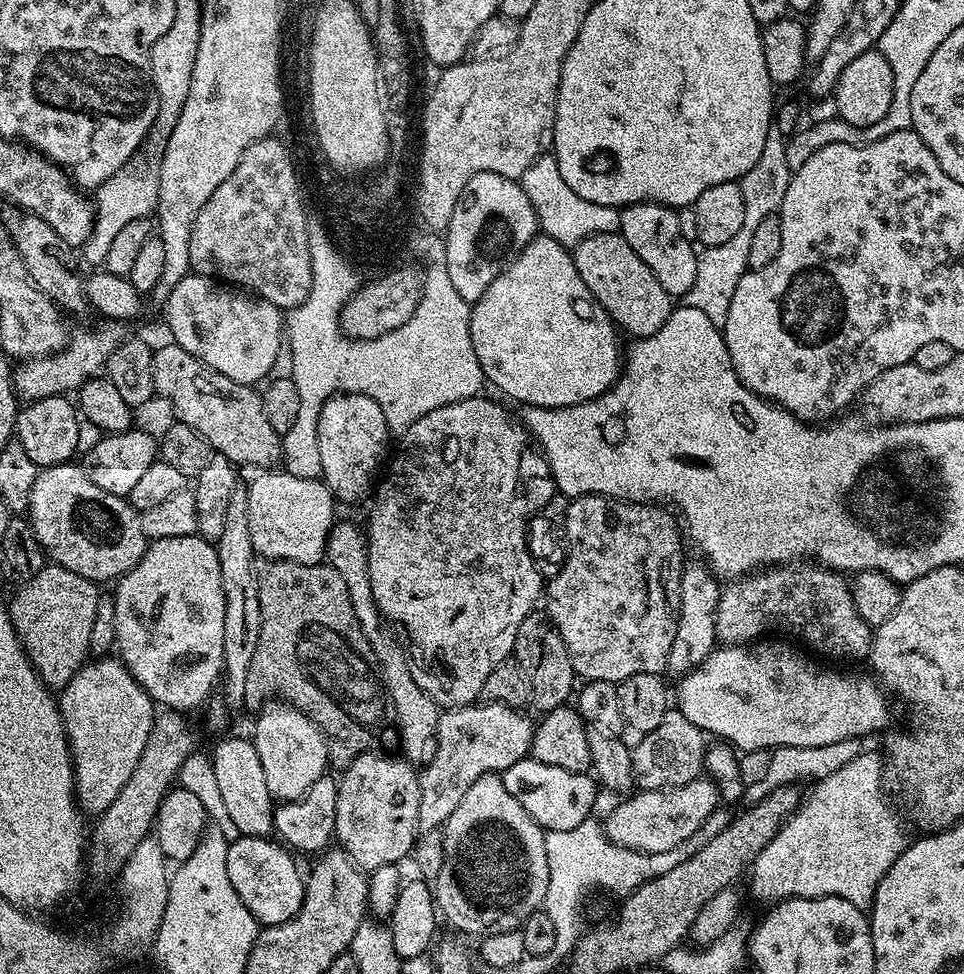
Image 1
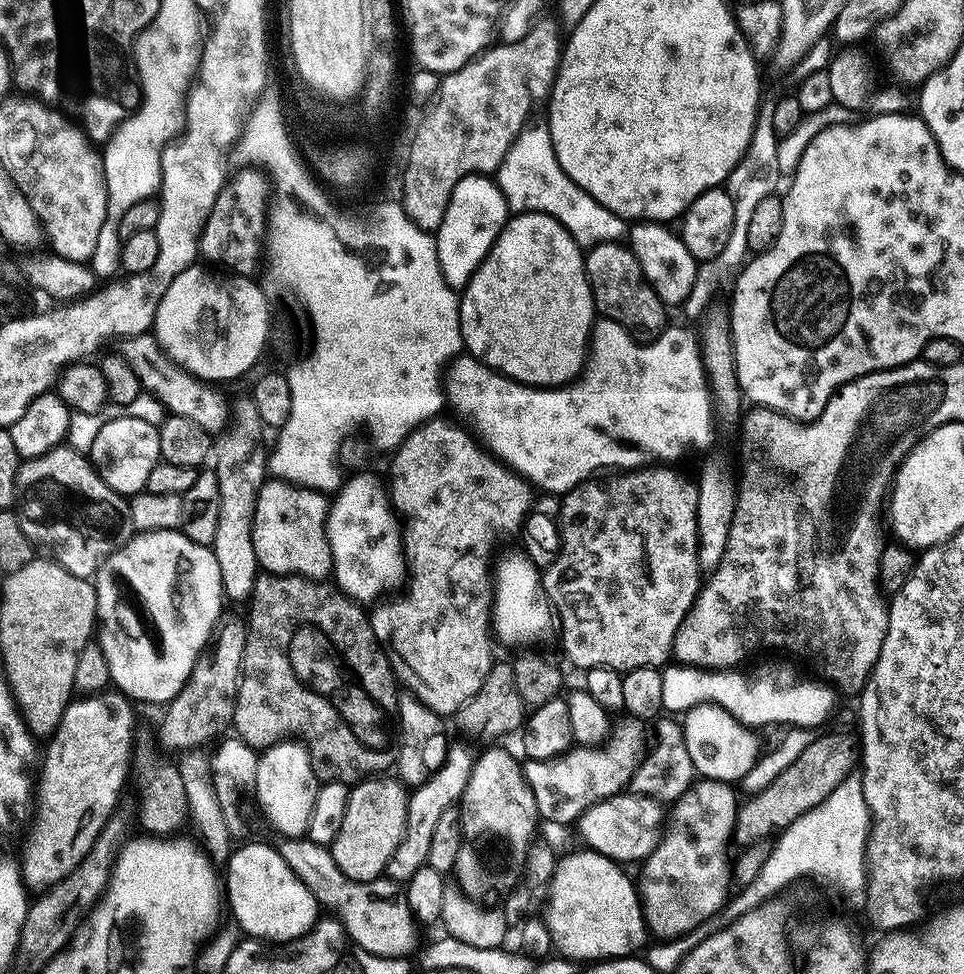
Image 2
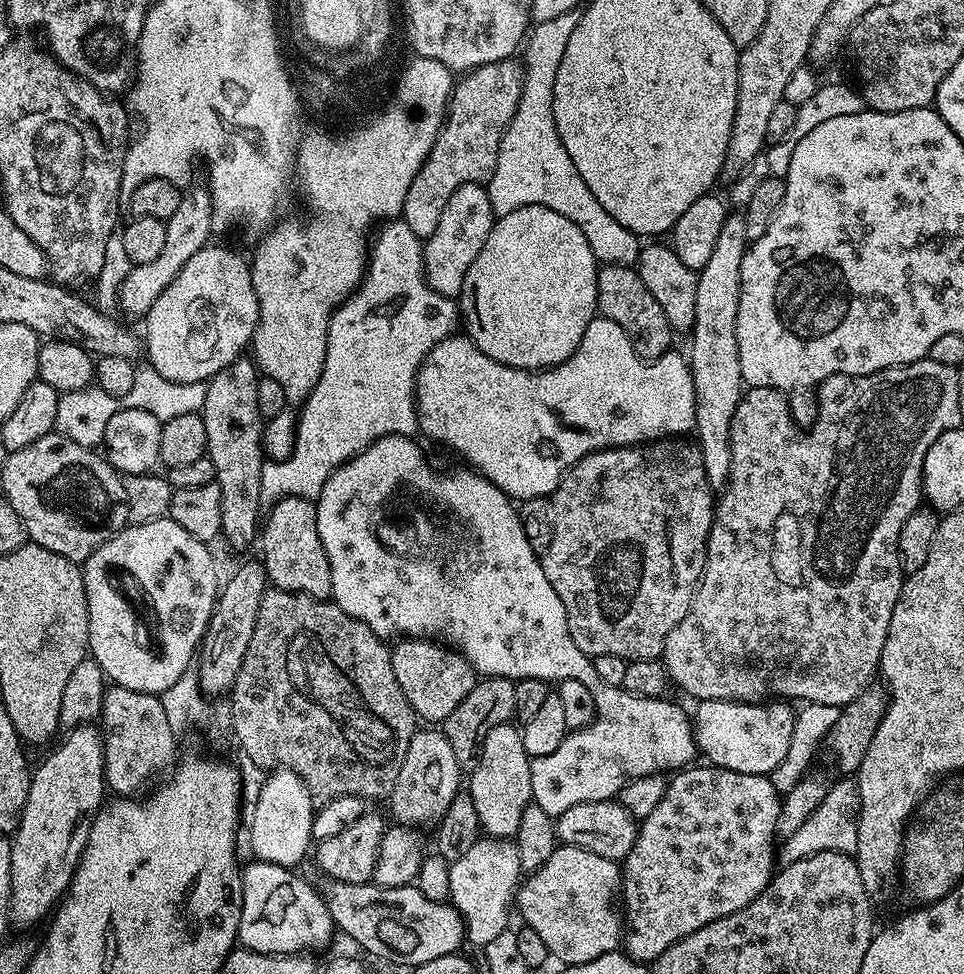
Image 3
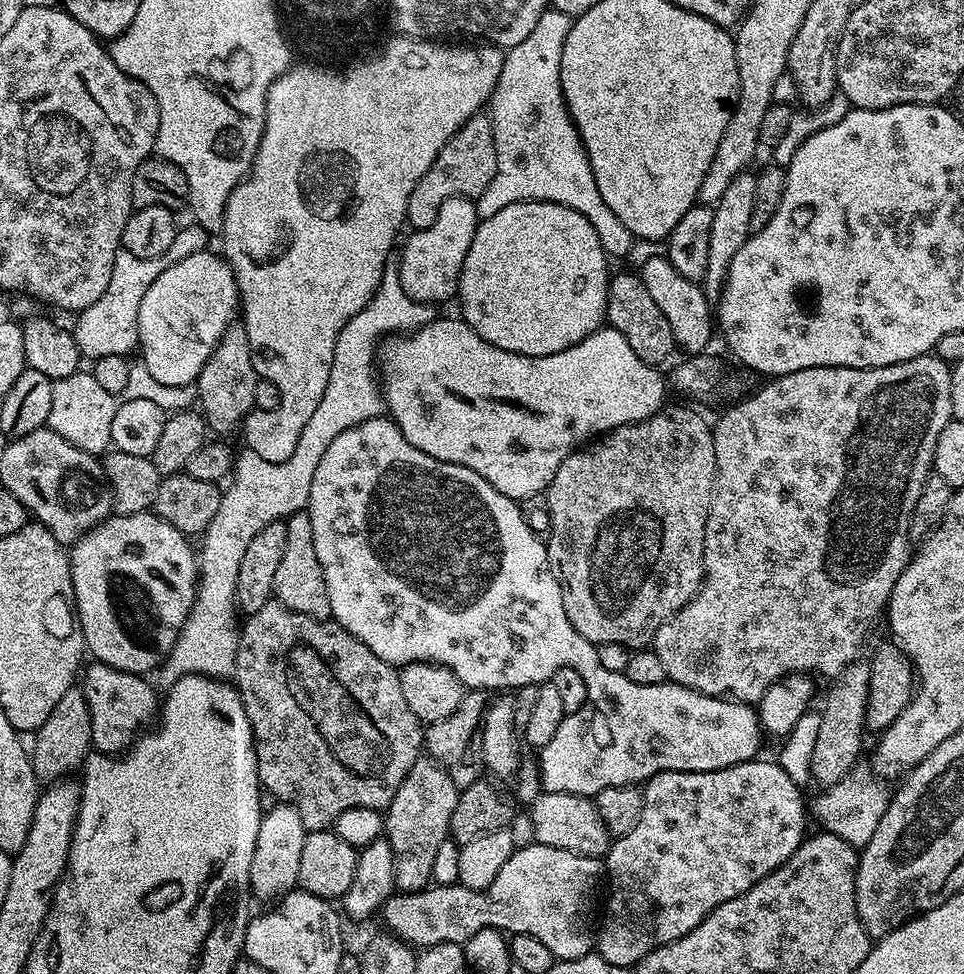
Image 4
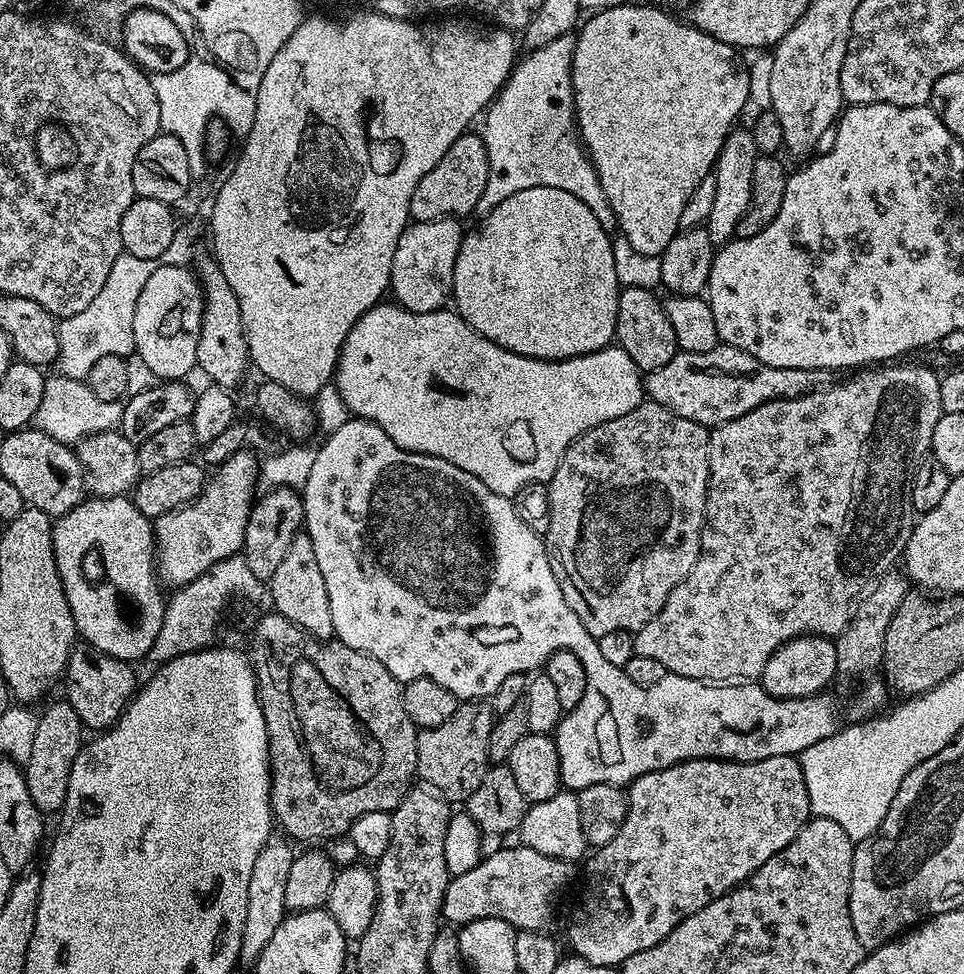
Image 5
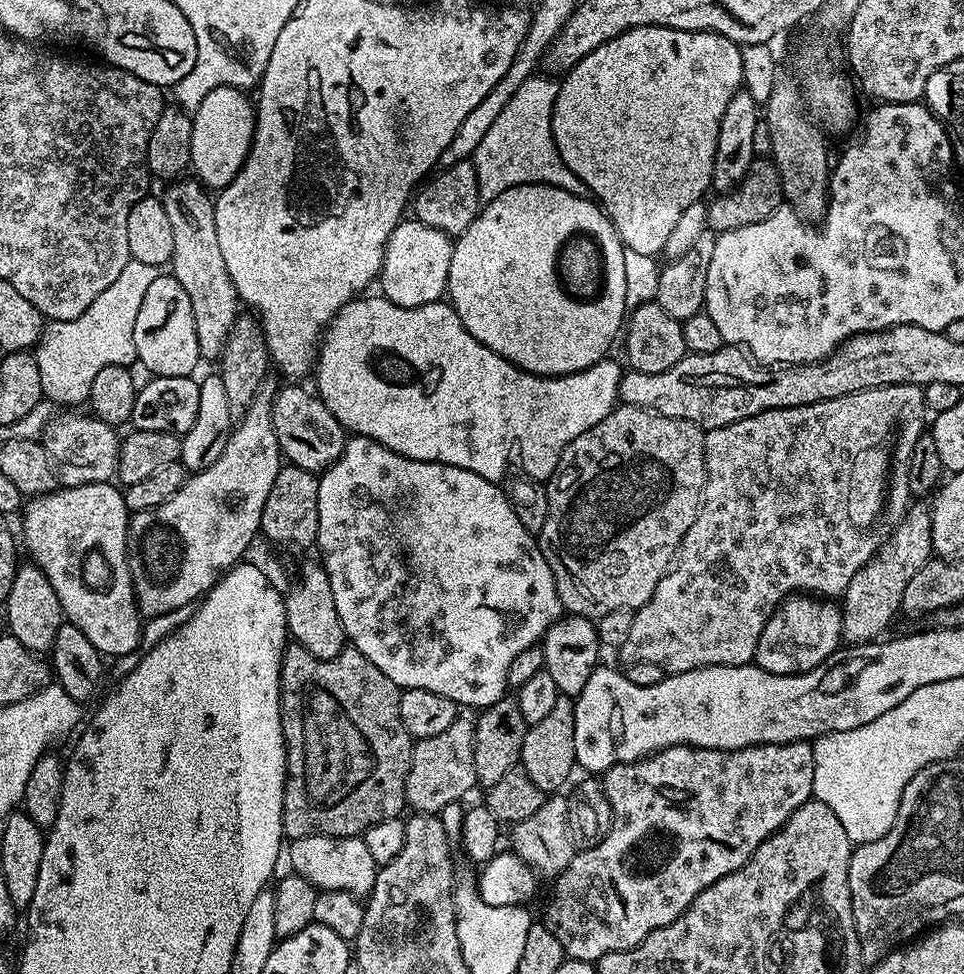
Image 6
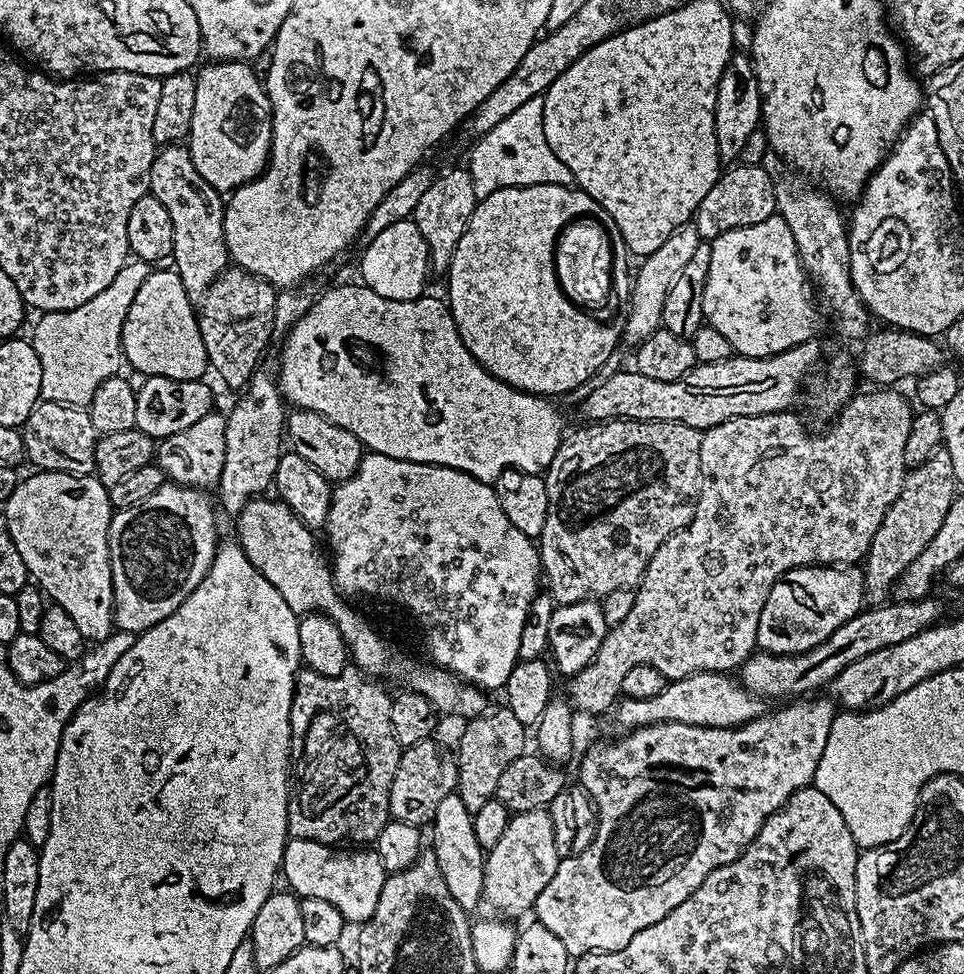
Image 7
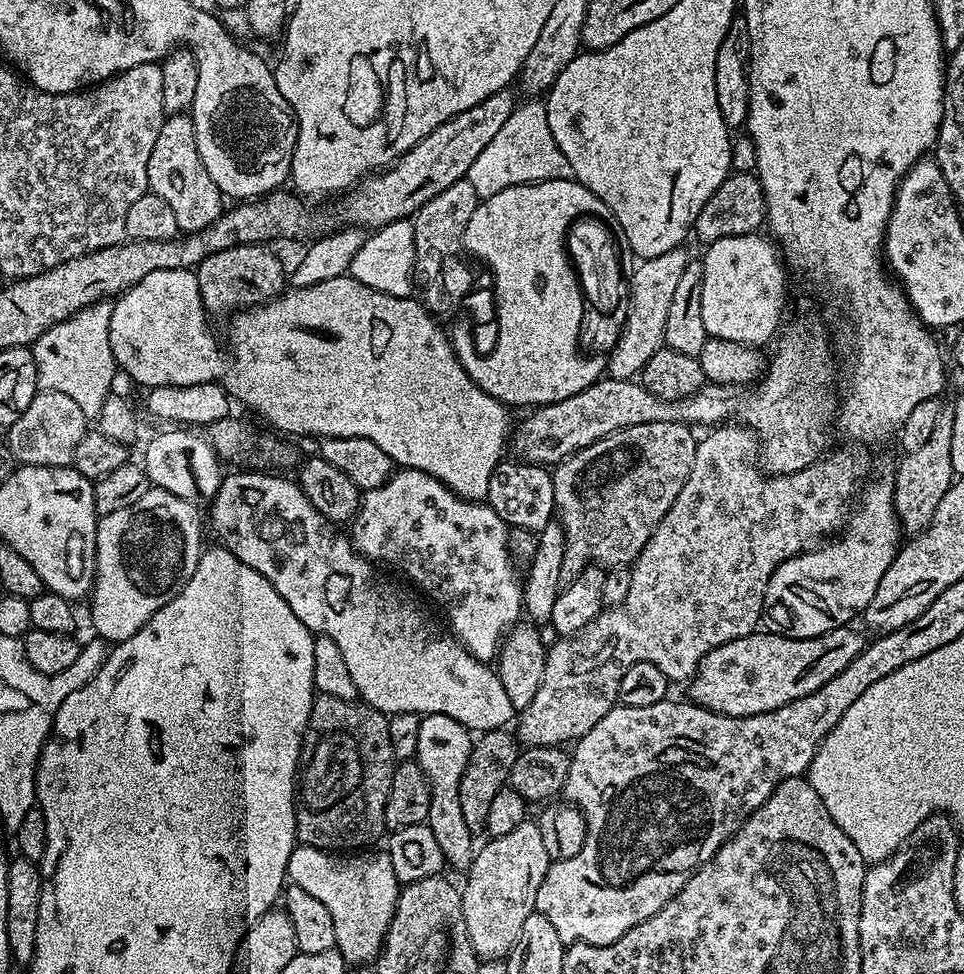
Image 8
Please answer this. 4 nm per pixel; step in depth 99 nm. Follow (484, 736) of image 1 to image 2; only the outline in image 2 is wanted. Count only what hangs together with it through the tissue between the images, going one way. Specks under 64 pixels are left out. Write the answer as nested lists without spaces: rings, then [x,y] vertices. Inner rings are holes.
[[[453,743],[449,747],[440,769],[425,784],[419,785],[411,793],[408,802],[406,830],[398,850],[394,850],[394,854],[388,863],[387,879],[406,882],[410,878],[414,878],[414,874],[423,864],[427,864],[430,854],[430,838],[434,838],[434,826],[438,826],[438,818],[442,818],[444,811],[459,805],[468,785],[473,763],[474,753],[472,754],[471,750],[464,744]]]

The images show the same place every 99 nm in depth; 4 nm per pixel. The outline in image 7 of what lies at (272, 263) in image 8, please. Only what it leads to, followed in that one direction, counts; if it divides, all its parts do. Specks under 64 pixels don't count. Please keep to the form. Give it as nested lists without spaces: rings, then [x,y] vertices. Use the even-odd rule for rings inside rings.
[[[229,266],[207,289],[198,304],[197,320],[203,346],[206,347],[209,367],[230,388],[243,389],[252,378],[254,370],[263,359],[262,354],[271,345],[277,289],[272,284],[250,275],[245,268]]]

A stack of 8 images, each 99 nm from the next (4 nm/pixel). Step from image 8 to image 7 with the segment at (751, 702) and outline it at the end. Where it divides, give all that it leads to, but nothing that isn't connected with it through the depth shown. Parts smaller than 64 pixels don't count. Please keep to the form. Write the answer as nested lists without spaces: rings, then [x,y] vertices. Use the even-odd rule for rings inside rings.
[[[933,598],[922,600],[899,600],[888,602],[883,606],[868,606],[850,618],[830,638],[826,638],[818,646],[805,652],[795,652],[792,656],[775,656],[759,650],[752,653],[738,669],[738,679],[745,690],[755,696],[788,696],[784,698],[800,698],[803,692],[812,694],[815,688],[831,685],[832,679],[850,666],[858,658],[866,658],[866,654],[874,654],[874,650],[882,650],[894,646],[898,642],[906,642],[906,638],[914,638],[922,630],[931,628],[941,619],[944,608]]]

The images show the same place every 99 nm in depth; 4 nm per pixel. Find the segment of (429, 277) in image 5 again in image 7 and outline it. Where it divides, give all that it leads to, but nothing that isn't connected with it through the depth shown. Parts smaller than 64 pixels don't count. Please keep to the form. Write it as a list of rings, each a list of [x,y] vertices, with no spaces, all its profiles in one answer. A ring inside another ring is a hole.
[[[409,218],[394,222],[394,226],[386,226],[378,238],[367,241],[363,246],[359,279],[364,287],[374,290],[374,294],[382,294],[382,298],[395,300],[417,300],[425,295],[424,283],[430,277],[430,261],[426,238],[422,238],[422,230],[418,230],[415,220]]]

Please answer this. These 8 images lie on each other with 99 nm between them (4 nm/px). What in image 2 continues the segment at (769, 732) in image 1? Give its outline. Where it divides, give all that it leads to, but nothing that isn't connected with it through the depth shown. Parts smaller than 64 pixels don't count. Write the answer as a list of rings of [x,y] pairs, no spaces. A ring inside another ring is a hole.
[[[676,662],[669,663],[662,671],[663,711],[668,714],[683,714],[699,704],[717,704],[740,724],[753,730],[768,728],[771,724],[788,724],[784,726],[792,730],[813,730],[819,724],[826,723],[836,708],[837,689],[819,679],[807,680],[806,677],[799,676],[792,664],[760,664],[749,672],[740,671],[744,670],[705,670],[681,666]]]

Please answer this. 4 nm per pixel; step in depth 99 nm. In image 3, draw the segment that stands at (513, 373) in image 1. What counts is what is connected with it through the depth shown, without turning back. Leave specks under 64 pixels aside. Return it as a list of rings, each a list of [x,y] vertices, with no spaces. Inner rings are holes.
[[[522,206],[493,224],[458,297],[462,328],[494,362],[543,370],[566,362],[597,315],[598,261],[582,230],[546,206]]]

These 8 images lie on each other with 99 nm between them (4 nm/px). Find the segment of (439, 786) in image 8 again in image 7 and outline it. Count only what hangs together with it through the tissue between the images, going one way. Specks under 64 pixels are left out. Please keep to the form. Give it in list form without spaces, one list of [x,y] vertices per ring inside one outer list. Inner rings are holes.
[[[459,795],[447,796],[438,806],[438,814],[434,814],[430,831],[432,831],[432,844],[430,851],[436,856],[438,866],[442,870],[442,878],[446,878],[446,886],[454,902],[462,906],[464,911],[472,914],[484,900],[484,861],[486,849],[478,842],[474,835],[474,813],[462,806]]]

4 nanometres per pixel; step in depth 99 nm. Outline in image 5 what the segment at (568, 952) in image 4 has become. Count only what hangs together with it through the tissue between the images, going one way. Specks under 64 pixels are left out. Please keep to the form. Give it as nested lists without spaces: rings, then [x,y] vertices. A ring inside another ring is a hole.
[[[500,846],[495,850],[489,851],[474,870],[466,870],[466,874],[449,879],[443,919],[455,926],[463,926],[482,918],[502,918],[502,922],[510,922],[513,928],[525,932],[547,929],[556,908],[556,899],[572,876],[573,865],[523,846],[516,849]]]

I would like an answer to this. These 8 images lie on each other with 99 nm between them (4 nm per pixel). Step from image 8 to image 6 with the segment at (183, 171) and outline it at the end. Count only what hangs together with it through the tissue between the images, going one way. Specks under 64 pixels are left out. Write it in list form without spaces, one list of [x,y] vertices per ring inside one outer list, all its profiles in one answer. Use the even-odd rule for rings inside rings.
[[[177,178],[165,188],[168,189],[162,193],[162,199],[174,237],[170,272],[190,297],[190,310],[194,310],[194,330],[198,334],[201,357],[205,361],[215,361],[226,346],[238,317],[238,297],[218,246],[218,226],[214,226],[216,206],[209,189],[195,178]]]

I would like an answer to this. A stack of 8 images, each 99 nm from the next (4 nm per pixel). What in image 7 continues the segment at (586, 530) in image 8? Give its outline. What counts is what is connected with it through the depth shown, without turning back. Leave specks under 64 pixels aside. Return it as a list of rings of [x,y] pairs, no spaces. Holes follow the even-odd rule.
[[[601,420],[589,423],[588,428],[580,428],[577,432],[569,431],[560,441],[560,449],[554,454],[554,462],[550,462],[544,476],[544,485],[548,495],[548,513],[546,526],[542,526],[542,534],[538,537],[540,549],[540,567],[546,573],[547,591],[556,604],[573,604],[593,596],[602,598],[610,594],[610,590],[619,588],[635,589],[644,576],[650,558],[680,529],[692,520],[696,509],[696,498],[700,494],[700,437],[701,429],[691,428],[682,422],[662,422],[661,420]]]

